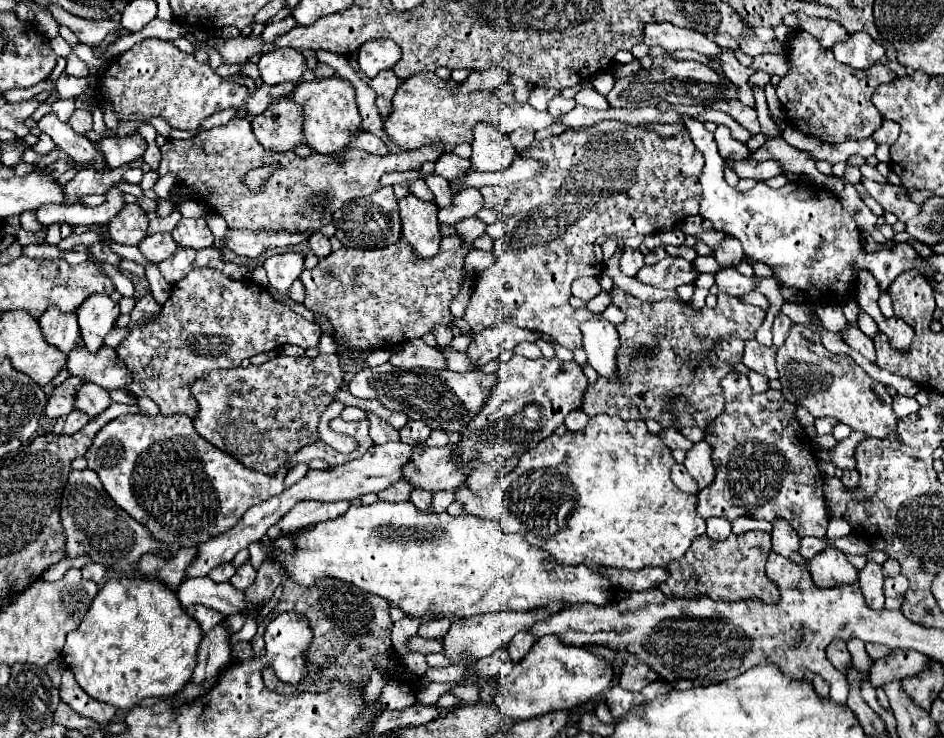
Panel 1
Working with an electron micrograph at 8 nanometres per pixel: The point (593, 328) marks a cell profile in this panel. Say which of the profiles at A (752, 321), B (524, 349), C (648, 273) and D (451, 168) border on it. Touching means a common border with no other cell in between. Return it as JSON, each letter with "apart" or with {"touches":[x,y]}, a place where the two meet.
{"A":{"touches":[616,360]},"B":"apart","C":"apart","D":"apart"}

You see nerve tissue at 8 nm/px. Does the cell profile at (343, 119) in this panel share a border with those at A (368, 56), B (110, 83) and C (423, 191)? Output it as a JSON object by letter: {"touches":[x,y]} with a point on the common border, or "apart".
{"A":"apart","B":{"touches":[294,89]},"C":"apart"}

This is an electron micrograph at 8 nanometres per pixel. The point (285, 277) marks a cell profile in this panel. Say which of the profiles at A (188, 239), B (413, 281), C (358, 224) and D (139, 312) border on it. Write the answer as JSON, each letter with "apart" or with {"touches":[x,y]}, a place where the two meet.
{"A":"apart","B":{"touches":[308,308]},"C":"apart","D":"apart"}

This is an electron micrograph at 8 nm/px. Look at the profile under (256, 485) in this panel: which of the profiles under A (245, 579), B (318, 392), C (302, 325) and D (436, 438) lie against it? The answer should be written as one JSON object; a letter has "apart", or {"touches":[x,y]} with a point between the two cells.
{"A":"apart","B":{"touches":[239,460]},"C":{"touches":[176,414]},"D":"apart"}

